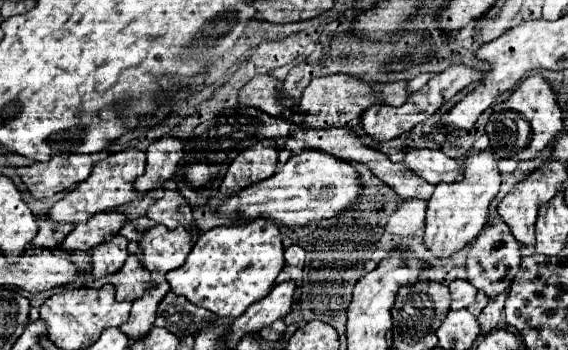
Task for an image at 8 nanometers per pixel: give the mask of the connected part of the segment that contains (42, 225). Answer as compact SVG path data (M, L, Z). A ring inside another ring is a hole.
M38 216L38 234L34 238L34 246L42 246L42 248L50 248L50 250L58 250L62 240L68 236L68 232L74 226L70 224L52 224L48 222L46 216Z

